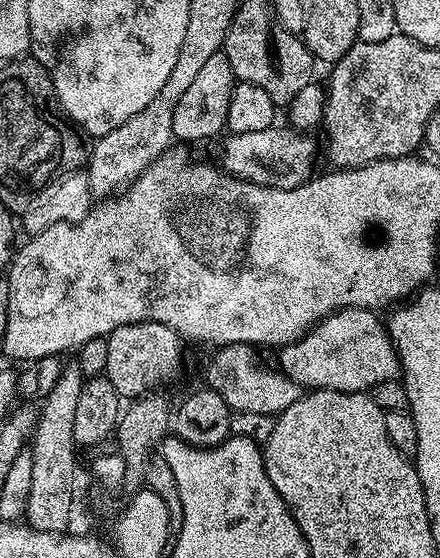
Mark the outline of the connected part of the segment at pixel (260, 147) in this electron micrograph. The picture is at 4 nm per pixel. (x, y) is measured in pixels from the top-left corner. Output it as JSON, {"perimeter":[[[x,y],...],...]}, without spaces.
{"perimeter":[[[280,125],[269,126],[263,132],[243,132],[229,134],[221,146],[220,169],[246,182],[254,182],[260,186],[274,186],[280,190],[290,190],[301,186],[314,177],[313,165],[319,158],[319,142],[305,132],[292,128],[280,130]]]}

